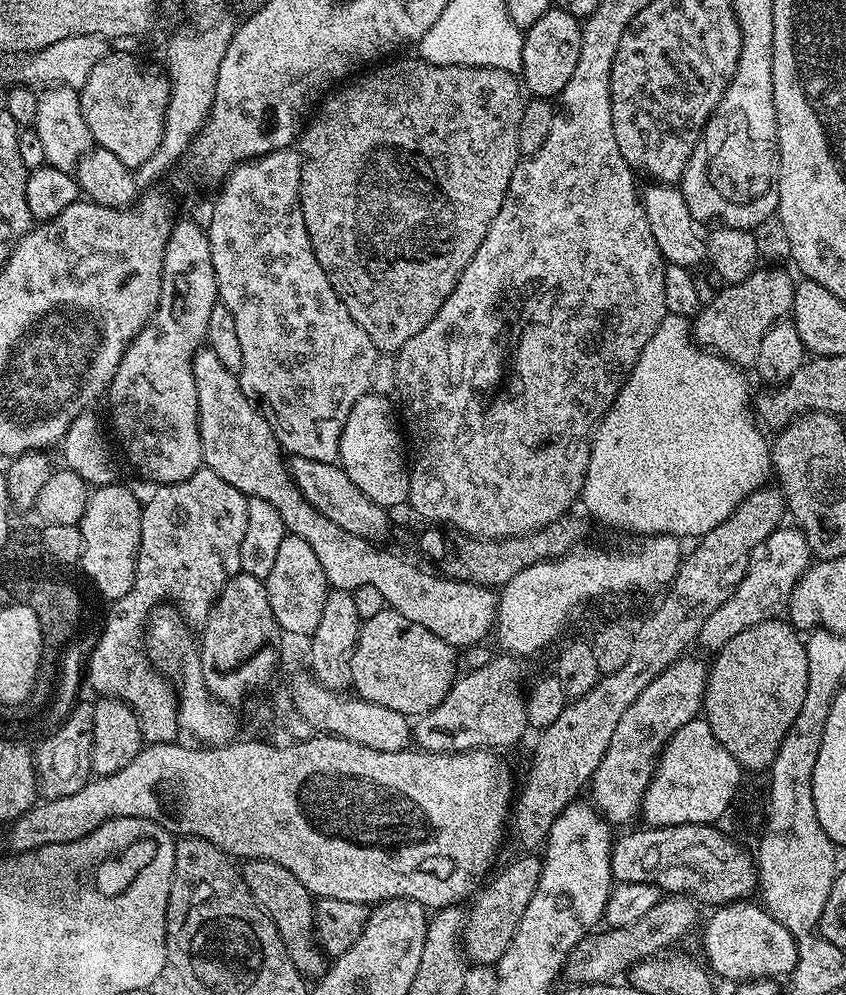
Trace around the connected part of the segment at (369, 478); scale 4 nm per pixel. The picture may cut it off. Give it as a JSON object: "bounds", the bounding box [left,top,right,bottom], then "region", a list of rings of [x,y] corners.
{"bounds":[338,394,410,510],"region":[[[375,394],[354,402],[354,410],[350,410],[350,418],[346,418],[346,426],[342,430],[338,457],[338,463],[350,482],[354,482],[354,486],[366,498],[370,498],[370,502],[385,510],[393,510],[392,508],[407,501],[410,475],[410,464],[406,459],[406,440],[402,435],[398,412],[392,409],[392,402],[389,397]]]}

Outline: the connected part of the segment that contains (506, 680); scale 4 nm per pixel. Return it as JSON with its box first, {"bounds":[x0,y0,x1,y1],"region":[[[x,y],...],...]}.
{"bounds":[414,654,529,752],"region":[[[500,654],[497,660],[492,660],[489,664],[484,664],[481,668],[476,668],[473,672],[468,672],[459,677],[452,689],[446,694],[446,698],[442,698],[442,702],[438,702],[438,706],[434,710],[430,710],[425,716],[419,717],[414,724],[414,740],[417,745],[425,752],[474,752],[477,750],[501,750],[500,748],[508,748],[511,744],[516,744],[524,736],[524,731],[529,731],[528,722],[528,706],[523,699],[516,697],[516,683],[520,680],[520,664],[521,662],[515,655]]]}

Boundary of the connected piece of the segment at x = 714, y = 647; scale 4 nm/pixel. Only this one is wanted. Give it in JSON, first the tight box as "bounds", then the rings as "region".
{"bounds":[699,526,813,654],"region":[[[795,526],[777,528],[762,546],[762,555],[749,564],[748,573],[742,578],[734,594],[726,598],[726,602],[722,602],[722,606],[718,606],[718,610],[714,610],[714,614],[710,614],[706,622],[702,622],[699,647],[704,647],[709,654],[715,654],[722,646],[726,646],[726,642],[730,642],[730,638],[734,638],[734,634],[742,634],[742,630],[769,619],[779,604],[780,607],[787,605],[794,586],[804,577],[813,560],[812,547],[806,542],[799,528]]]}

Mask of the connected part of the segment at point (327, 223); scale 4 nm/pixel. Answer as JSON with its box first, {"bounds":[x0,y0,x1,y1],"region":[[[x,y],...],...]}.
{"bounds":[298,58,526,354],"region":[[[423,58],[415,59],[396,60],[393,64],[381,63],[376,66],[381,68],[373,67],[369,76],[348,82],[353,84],[348,84],[341,92],[334,93],[321,106],[320,113],[312,121],[307,121],[298,140],[302,218],[306,222],[306,230],[314,254],[318,258],[318,266],[322,266],[326,278],[330,278],[330,286],[334,286],[340,301],[344,303],[346,310],[350,310],[350,318],[354,318],[354,322],[358,322],[358,326],[366,330],[370,342],[374,342],[376,351],[380,354],[399,352],[402,346],[406,346],[406,342],[410,342],[410,338],[414,338],[414,334],[418,334],[418,330],[426,327],[438,314],[438,310],[454,290],[462,270],[466,270],[470,258],[474,258],[478,246],[482,246],[482,238],[486,238],[490,222],[494,222],[498,210],[502,210],[510,178],[521,159],[518,122],[522,122],[522,110],[526,100],[525,97],[520,97],[522,84],[513,73],[501,68],[429,64]]]}

